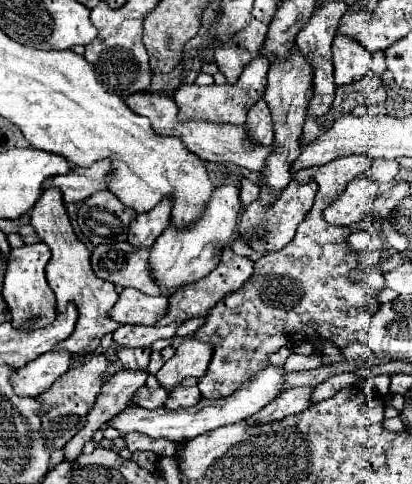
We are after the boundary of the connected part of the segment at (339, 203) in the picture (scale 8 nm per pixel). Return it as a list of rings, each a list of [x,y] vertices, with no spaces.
[[[354,178],[346,190],[334,200],[332,204],[326,206],[324,210],[324,220],[332,226],[350,226],[354,222],[360,222],[368,206],[374,202],[378,196],[378,186],[368,180],[368,178]]]

